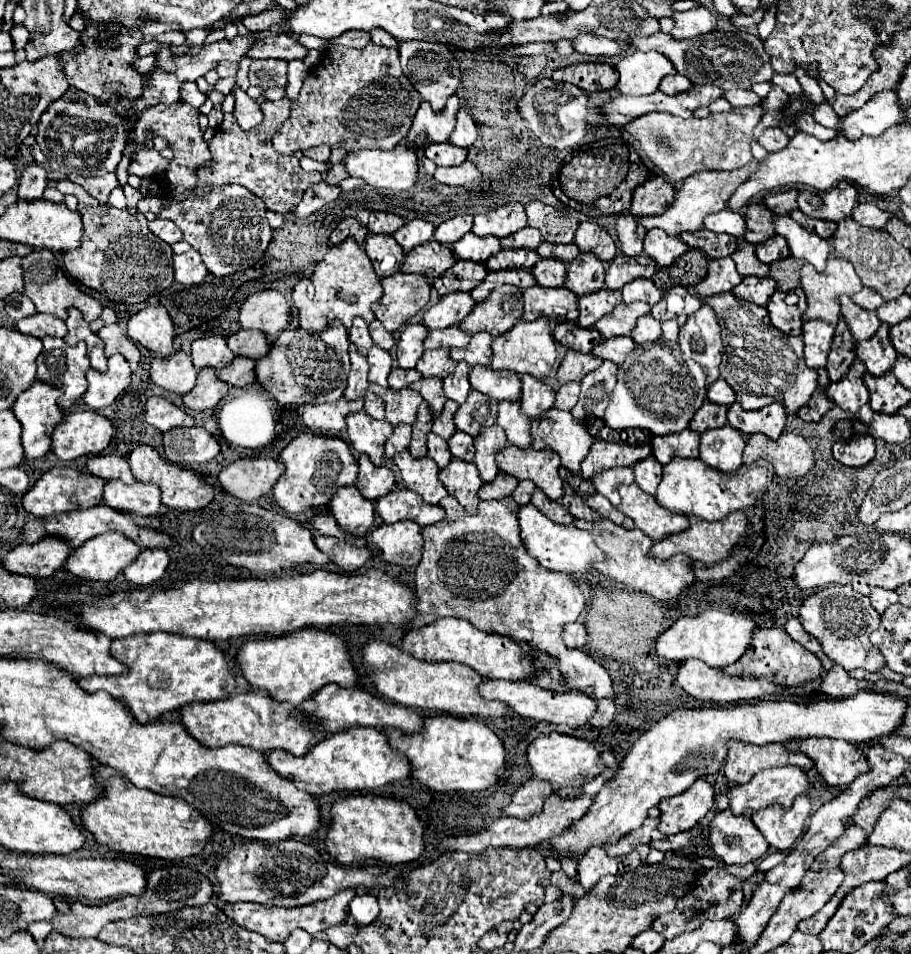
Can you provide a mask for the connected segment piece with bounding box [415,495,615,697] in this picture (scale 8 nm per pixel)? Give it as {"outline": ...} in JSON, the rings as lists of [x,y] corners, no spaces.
{"outline":[[[451,495],[441,499],[439,505],[445,509],[447,515],[439,523],[423,527],[423,557],[415,571],[415,589],[419,597],[417,607],[423,621],[435,623],[441,617],[459,617],[467,619],[481,631],[505,635],[511,639],[525,639],[533,647],[557,657],[559,669],[571,685],[571,691],[581,693],[587,687],[593,687],[597,697],[615,697],[609,673],[583,651],[569,649],[563,643],[563,627],[567,623],[575,623],[585,611],[585,595],[579,589],[575,577],[563,571],[547,571],[537,563],[537,559],[527,553],[519,537],[517,517],[501,501],[481,501],[475,515],[467,515],[467,511],[463,511],[459,501]]]}

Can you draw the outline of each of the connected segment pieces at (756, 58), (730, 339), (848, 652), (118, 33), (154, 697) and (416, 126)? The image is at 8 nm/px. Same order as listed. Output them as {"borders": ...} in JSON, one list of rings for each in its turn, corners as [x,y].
{"borders":[[[[747,29],[713,31],[695,39],[675,39],[671,33],[657,33],[651,37],[635,37],[631,45],[641,51],[659,51],[675,65],[677,73],[685,75],[693,83],[715,83],[721,89],[751,89],[751,85],[767,81],[771,83],[775,69],[763,49],[763,41],[751,35]]],[[[731,291],[711,295],[701,299],[711,305],[723,335],[723,361],[721,361],[721,377],[731,385],[737,395],[737,401],[745,409],[761,409],[769,403],[783,403],[787,413],[797,413],[799,407],[807,405],[815,387],[817,387],[817,371],[811,371],[807,363],[803,363],[803,339],[787,337],[779,329],[775,329],[769,321],[769,313],[765,307],[741,301]]],[[[829,585],[817,591],[803,603],[799,619],[805,631],[821,643],[823,653],[835,663],[839,663],[845,671],[853,671],[857,667],[865,671],[877,671],[881,667],[883,661],[879,661],[879,657],[873,655],[869,641],[869,635],[879,627],[881,615],[871,607],[869,597],[859,595],[853,587]]],[[[87,21],[81,31],[81,45],[75,51],[63,51],[63,55],[55,55],[67,75],[67,83],[75,89],[87,91],[99,99],[107,99],[111,93],[127,95],[143,89],[143,75],[133,67],[137,55],[137,47],[143,43],[141,31],[131,31],[119,23],[105,21]]],[[[147,633],[121,637],[111,643],[111,655],[127,667],[125,675],[113,679],[111,693],[123,701],[137,723],[151,723],[167,711],[175,711],[193,701],[227,699],[235,689],[235,675],[223,651],[213,643],[169,633]]],[[[451,95],[443,111],[435,113],[425,101],[421,103],[407,139],[413,141],[421,131],[427,133],[427,143],[445,143],[455,129],[455,115],[459,111],[459,95]]]]}

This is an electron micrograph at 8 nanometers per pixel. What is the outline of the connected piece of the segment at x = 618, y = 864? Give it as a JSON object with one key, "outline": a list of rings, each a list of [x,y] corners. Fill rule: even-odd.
{"outline":[[[595,845],[595,847],[589,847],[587,853],[577,859],[577,879],[589,891],[591,887],[595,887],[595,883],[603,875],[627,873],[627,871],[635,869],[637,865],[639,865],[639,853],[635,853],[635,851],[611,859],[611,857],[607,857],[603,847]]]}

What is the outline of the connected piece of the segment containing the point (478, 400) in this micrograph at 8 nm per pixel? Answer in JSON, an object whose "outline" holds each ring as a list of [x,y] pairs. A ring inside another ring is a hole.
{"outline":[[[471,389],[467,401],[459,405],[455,413],[455,425],[459,431],[467,431],[469,435],[477,437],[481,427],[495,425],[497,407],[499,403],[495,403],[495,399],[487,399],[481,391]]]}

